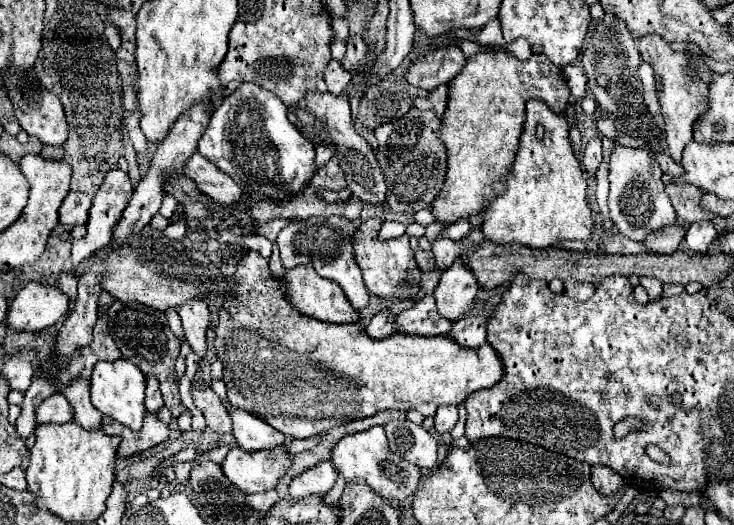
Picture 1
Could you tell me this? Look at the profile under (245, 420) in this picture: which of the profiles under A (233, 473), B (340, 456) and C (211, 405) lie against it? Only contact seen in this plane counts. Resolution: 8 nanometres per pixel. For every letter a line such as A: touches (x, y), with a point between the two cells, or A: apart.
A: touches (258, 449)
B: apart
C: touches (225, 408)

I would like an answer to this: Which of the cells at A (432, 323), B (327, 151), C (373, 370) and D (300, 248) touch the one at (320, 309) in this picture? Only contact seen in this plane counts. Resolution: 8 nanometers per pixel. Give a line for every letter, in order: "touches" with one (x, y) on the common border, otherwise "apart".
A: apart
B: apart
C: touches (308, 315)
D: touches (328, 279)

